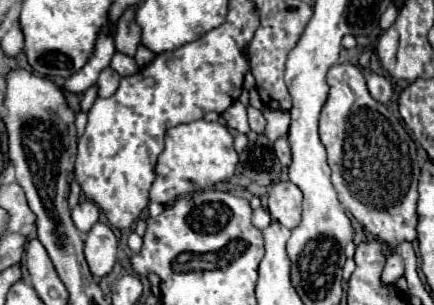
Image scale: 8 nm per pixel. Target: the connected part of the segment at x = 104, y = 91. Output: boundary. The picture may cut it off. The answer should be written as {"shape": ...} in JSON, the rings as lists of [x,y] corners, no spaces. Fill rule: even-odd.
{"shape":[[[105,68],[105,70],[99,74],[99,80],[97,80],[99,96],[101,96],[101,98],[113,96],[115,90],[117,90],[117,86],[119,86],[119,80],[121,80],[121,76],[119,76],[113,68]]]}

